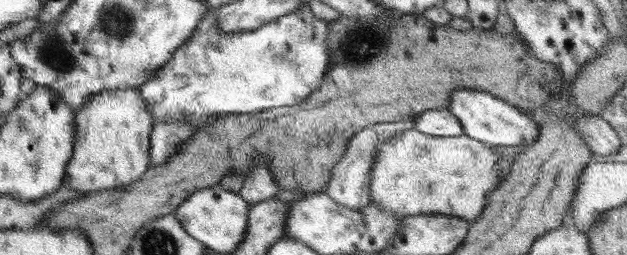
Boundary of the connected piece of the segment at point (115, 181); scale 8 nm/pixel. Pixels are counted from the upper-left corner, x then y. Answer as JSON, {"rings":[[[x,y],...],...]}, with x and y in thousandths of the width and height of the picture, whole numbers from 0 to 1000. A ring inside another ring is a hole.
{"rings":[[[222,341],[203,353],[171,353],[139,384],[129,431],[120,451],[120,545],[116,545],[116,616],[110,624],[99,722],[118,749],[137,765],[148,753],[187,745],[214,718],[241,651],[238,627],[238,537],[244,506],[244,455],[234,431],[231,392],[225,384]]]}

